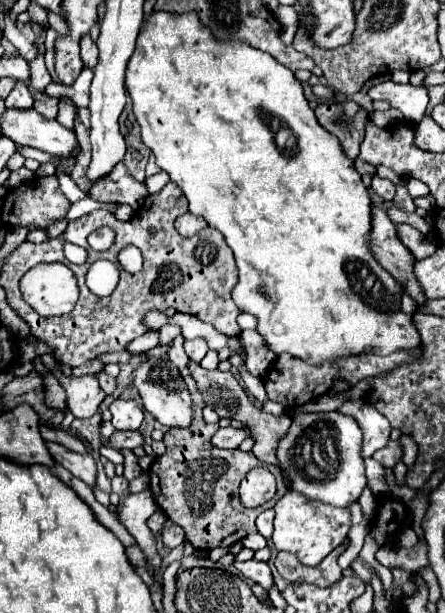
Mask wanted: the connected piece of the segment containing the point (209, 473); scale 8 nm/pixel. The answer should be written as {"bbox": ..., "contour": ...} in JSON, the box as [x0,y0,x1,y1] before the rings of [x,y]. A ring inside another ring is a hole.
{"bbox":[149,336,288,550],"contour":[[[177,336],[171,342],[169,360],[173,364],[177,364],[183,380],[189,386],[195,422],[191,424],[191,428],[185,428],[185,430],[171,428],[163,436],[167,450],[163,456],[155,458],[155,462],[151,464],[149,490],[155,498],[155,502],[159,504],[159,508],[167,514],[167,518],[171,520],[171,516],[173,516],[173,522],[185,530],[185,542],[189,542],[195,550],[213,550],[219,546],[229,548],[231,544],[243,540],[247,534],[257,532],[255,519],[258,514],[265,509],[273,508],[288,491],[288,488],[279,467],[266,465],[258,458],[253,458],[253,454],[243,454],[241,450],[219,450],[209,442],[213,432],[219,428],[219,424],[207,424],[203,420],[202,410],[206,403],[197,390],[195,380],[191,378],[189,358],[183,352],[183,336]],[[255,466],[266,466],[275,476],[278,489],[269,502],[257,508],[245,508],[239,502],[239,484],[241,484],[243,476]],[[231,470],[235,470],[235,472],[231,472]]]}

